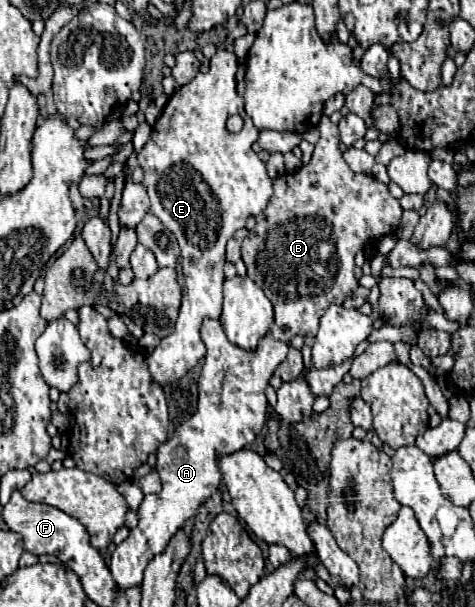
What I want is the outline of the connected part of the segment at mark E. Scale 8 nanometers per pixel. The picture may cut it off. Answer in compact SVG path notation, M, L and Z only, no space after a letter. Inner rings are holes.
M231 36L221 40L217 54L211 58L209 72L199 72L189 84L175 90L139 152L139 166L145 172L143 186L151 198L149 212L175 234L181 248L183 272L179 286L183 302L179 318L171 336L163 338L149 356L149 372L161 386L183 378L205 356L199 330L205 318L221 316L225 244L233 238L235 230L245 228L249 216L265 210L273 194L265 162L251 148L259 138L259 130L255 130L255 124L245 114L243 98L235 90L237 56L231 44ZM235 114L243 118L243 130L229 134L225 122ZM193 176L201 178L203 190L199 190L201 184Z

